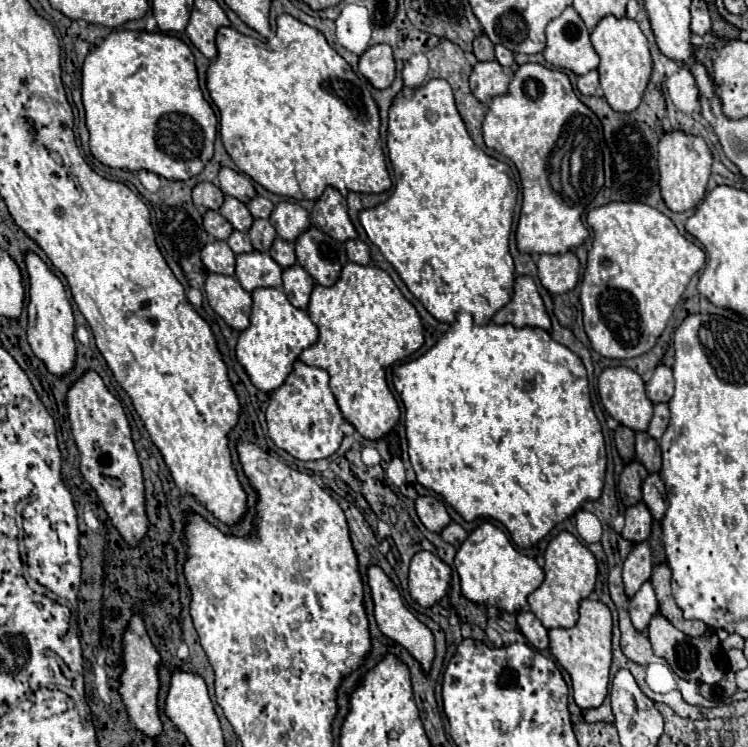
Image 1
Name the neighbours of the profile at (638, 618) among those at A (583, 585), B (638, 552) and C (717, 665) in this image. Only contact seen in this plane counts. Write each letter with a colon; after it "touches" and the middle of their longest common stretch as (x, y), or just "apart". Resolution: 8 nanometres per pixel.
A: apart
B: touches (639, 589)
C: touches (649, 622)

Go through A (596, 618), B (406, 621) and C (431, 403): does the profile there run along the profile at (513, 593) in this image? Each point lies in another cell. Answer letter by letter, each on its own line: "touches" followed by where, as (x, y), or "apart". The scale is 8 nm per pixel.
A: apart
B: apart
C: touches (506, 532)

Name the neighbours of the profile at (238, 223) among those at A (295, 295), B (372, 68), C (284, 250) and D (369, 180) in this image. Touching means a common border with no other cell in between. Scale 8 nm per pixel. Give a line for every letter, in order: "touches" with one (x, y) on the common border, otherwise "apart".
A: apart
B: apart
C: apart
D: apart

